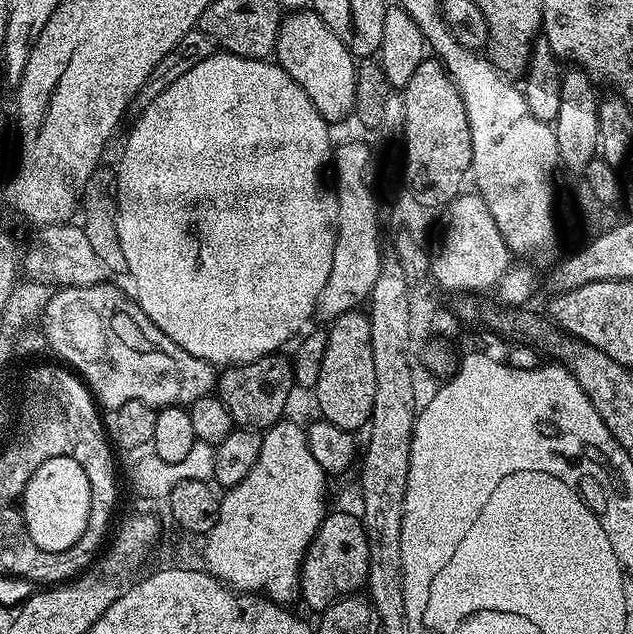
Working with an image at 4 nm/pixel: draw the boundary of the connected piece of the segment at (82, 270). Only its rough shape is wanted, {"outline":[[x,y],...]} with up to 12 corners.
{"outline":[[84,225],[44,227],[23,254],[30,282],[96,286],[107,278]]}

